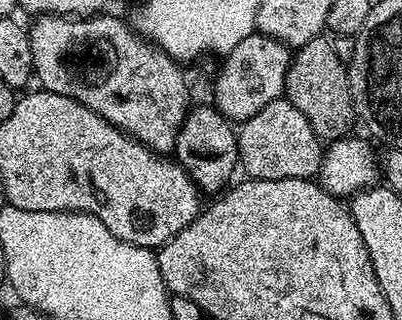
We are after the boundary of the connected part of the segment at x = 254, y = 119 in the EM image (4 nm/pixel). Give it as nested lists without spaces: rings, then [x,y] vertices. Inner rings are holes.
[[[280,98],[269,102],[257,114],[253,114],[248,120],[238,125],[239,138],[239,163],[242,171],[252,180],[280,180],[281,178],[301,178],[309,180],[319,175],[319,167],[323,165],[324,145],[319,136],[311,129],[305,114],[297,110],[286,98]]]

